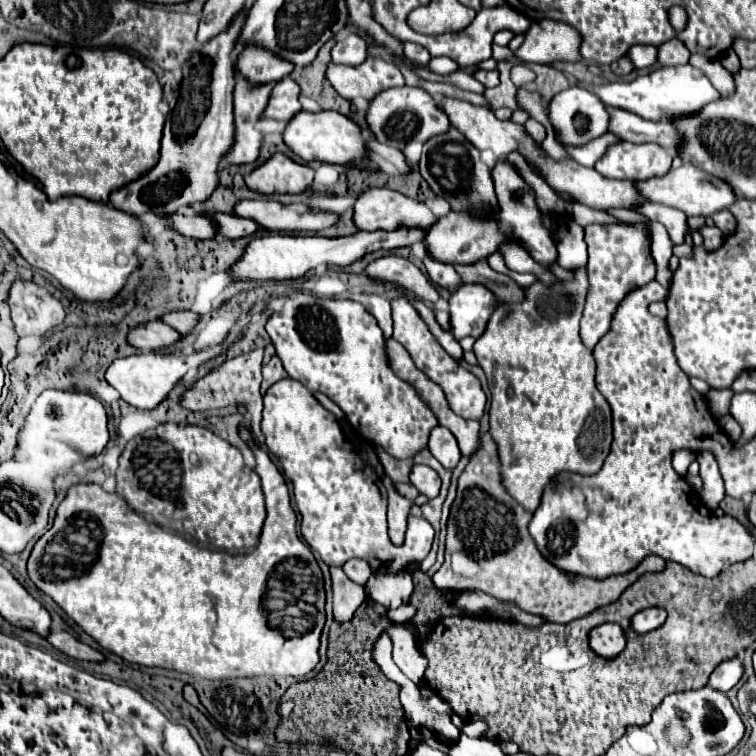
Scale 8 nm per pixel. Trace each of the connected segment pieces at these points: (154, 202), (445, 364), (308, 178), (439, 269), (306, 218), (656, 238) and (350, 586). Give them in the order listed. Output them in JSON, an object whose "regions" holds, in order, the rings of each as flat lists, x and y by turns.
{"regions":[[[246,9,242,11,242,15,236,15,236,19,230,23,230,27,226,31,218,33,208,43,204,43,202,47,198,47,196,51,190,53,190,57,186,59,186,63,182,67,182,81,176,89,176,107,170,111,170,117,164,123,160,161,156,167,152,167,152,171,148,171,140,179,128,183,126,187,122,187,110,195,110,203,116,209,126,211,130,215,142,215,146,211,176,213,180,207,188,207,188,205,206,201,214,193,214,189,218,187,218,181,220,181,218,179,220,163,232,149,234,135,236,135,234,133,234,113,232,113,232,107,234,107,232,93,234,93,234,85,236,85,236,57,234,57,236,45,234,43,238,43,244,19,246,19]],[[394,297,392,299,392,319,394,319,394,339,406,347,406,351,410,353,414,365,420,371,424,371,430,381,434,381,442,387,450,409,460,417,480,419,484,415,484,407,486,407,486,393,482,391,482,385,480,385,478,377,474,377,468,369,464,369,456,359,452,359,442,349,438,339,430,333,430,329,420,319,416,309,404,297]],[[276,153,246,177,246,185,262,195,300,193,308,185,312,185,312,179,314,169,294,163,282,153]],[[428,253,424,255,424,265,426,265,426,271,428,271,428,277,440,285,440,287,446,287,446,289,452,289,452,287,458,287,460,285,460,275,454,271,452,265,448,263,440,263,436,261,434,257,430,257]],[[240,199,234,215,254,219,270,231,322,231,338,221,338,213,314,209,310,205,284,205,272,199]],[[646,221,648,233,650,233,650,245,652,245,652,257,656,261,658,273,656,273,656,281,662,283,664,287,670,287,670,279,672,273,668,271,668,261,672,257,672,241,664,229,664,225,656,223,656,221]],[[340,567,330,569,332,575,332,593,334,593,334,619,344,621,366,600,364,586,346,579,346,573]]]}

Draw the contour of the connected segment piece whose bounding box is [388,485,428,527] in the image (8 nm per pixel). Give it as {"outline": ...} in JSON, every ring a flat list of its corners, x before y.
{"outline":[[388,487,388,525,390,527,406,527,408,513,412,505,421,506,428,501,425,495,420,494,414,499,406,499,394,491,394,487]]}

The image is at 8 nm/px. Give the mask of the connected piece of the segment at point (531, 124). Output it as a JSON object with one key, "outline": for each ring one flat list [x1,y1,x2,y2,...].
{"outline":[[528,119,528,121,524,123,524,127,526,127,526,131,532,135,534,141,538,141,538,143,544,141,544,137,546,137,546,129,544,129,542,123,538,123,536,119]]}

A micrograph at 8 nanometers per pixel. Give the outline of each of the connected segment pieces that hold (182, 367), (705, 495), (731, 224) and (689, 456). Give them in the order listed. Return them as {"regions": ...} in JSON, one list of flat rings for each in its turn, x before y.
{"regions":[[[138,353,124,359,116,359,106,371,106,381,120,393,120,397,126,403,140,409,154,409,168,395,168,391,186,375,188,369,190,369,190,363,188,363,188,357,184,355]],[[710,451,698,453,698,463,700,463,700,477,704,481,704,487,700,491,702,501,710,509,718,509,718,503,724,499,724,481,718,471,716,457]],[[718,211,716,215,714,215,714,225,724,233,724,235,730,235,730,233,734,233,734,229,736,229,736,219,734,219,734,215,728,211]],[[681,449,676,451,672,457,672,465,680,476,685,476,689,465,696,460,696,453,690,450]]]}

